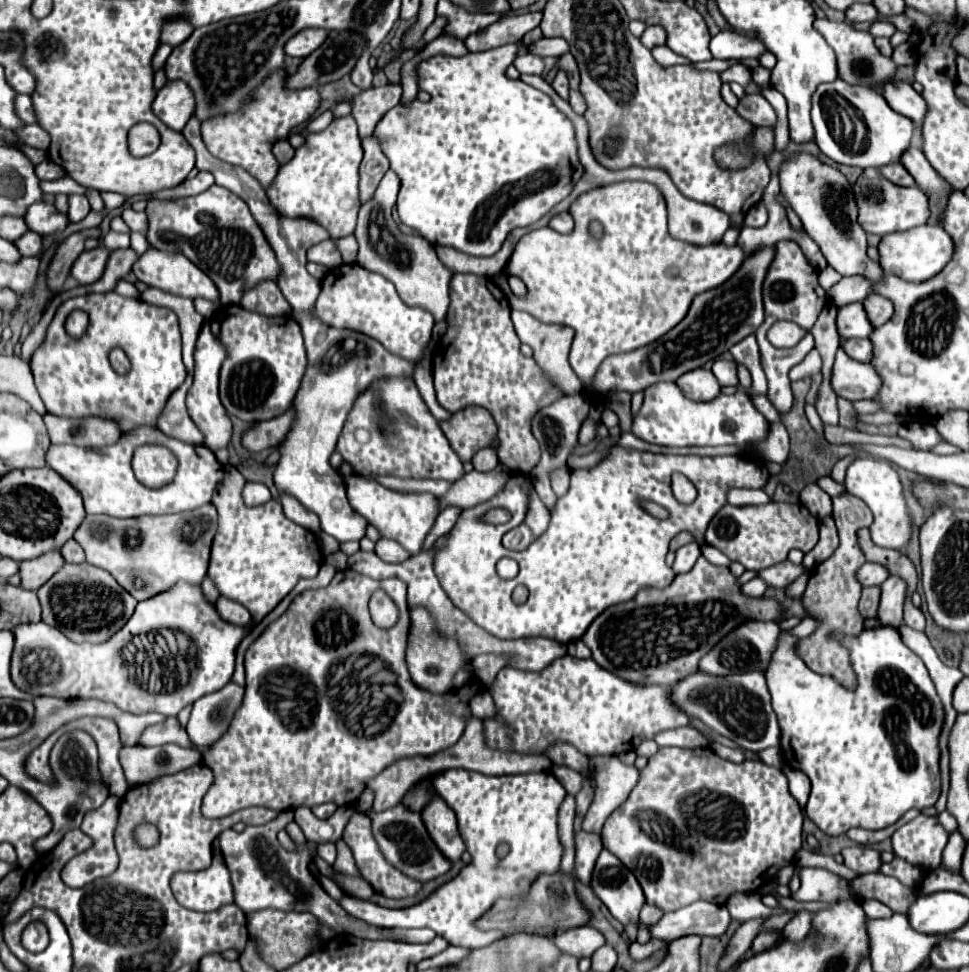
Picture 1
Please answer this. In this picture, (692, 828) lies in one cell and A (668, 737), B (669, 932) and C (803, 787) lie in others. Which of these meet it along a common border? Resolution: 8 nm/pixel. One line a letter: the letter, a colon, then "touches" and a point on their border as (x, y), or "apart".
A: touches (683, 747)
B: touches (684, 906)
C: touches (789, 791)

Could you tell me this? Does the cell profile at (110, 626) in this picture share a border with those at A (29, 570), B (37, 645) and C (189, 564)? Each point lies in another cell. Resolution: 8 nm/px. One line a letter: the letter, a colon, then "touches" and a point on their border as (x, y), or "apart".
A: touches (50, 578)
B: touches (89, 641)
C: touches (114, 579)

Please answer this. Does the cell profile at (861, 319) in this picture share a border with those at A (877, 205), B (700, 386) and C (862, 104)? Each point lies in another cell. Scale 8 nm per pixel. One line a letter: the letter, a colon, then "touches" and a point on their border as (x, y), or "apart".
A: apart
B: apart
C: apart

